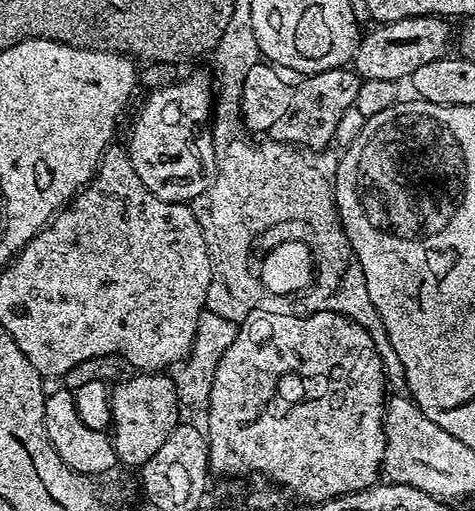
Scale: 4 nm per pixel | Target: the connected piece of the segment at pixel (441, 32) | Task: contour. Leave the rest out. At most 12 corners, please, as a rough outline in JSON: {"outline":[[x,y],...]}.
{"outline":[[415,16],[365,31],[361,81],[407,81],[445,59],[454,28]]}

